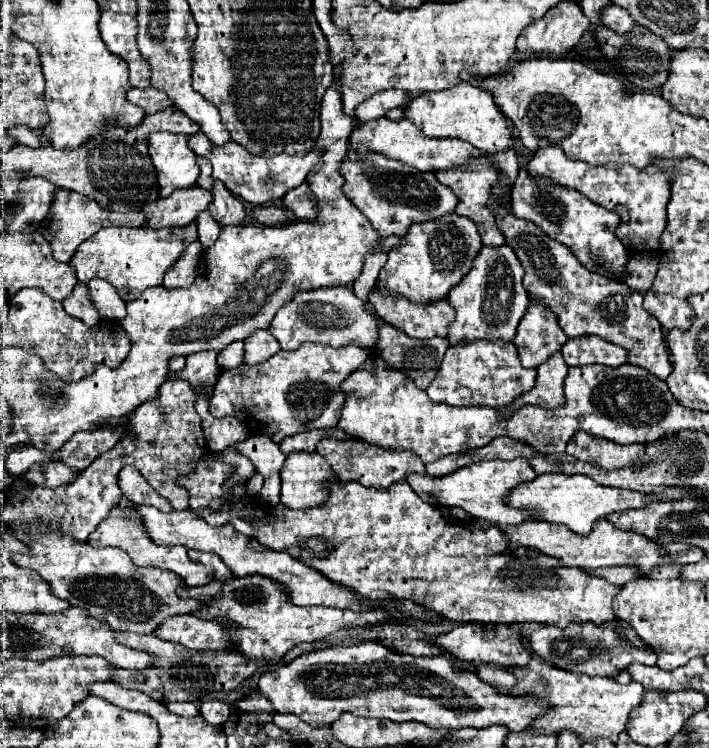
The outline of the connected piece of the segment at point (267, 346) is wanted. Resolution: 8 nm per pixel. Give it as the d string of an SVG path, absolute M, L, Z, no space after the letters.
M258 330L254 332L252 338L244 340L244 364L256 366L268 360L270 356L274 356L278 350L280 350L280 344L278 340L274 340L270 330Z

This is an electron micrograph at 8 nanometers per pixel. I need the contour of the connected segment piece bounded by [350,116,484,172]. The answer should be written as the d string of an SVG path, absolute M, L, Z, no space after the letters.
M386 116L378 120L370 120L358 128L352 130L350 144L366 144L370 150L384 154L392 160L406 162L418 170L444 170L444 168L460 168L466 166L470 156L482 156L484 152L474 148L472 144L466 144L462 140L438 140L438 138L428 138L412 120L388 120Z

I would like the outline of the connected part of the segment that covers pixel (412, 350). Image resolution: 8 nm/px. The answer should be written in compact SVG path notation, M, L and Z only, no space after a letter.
M380 322L380 342L376 346L376 352L394 368L400 368L402 372L406 372L414 384L420 388L420 390L426 390L428 384L434 380L436 376L436 370L440 368L440 362L442 362L442 356L444 352L448 350L450 342L448 338L430 338L430 340L416 340L416 338L410 338L408 334L404 334L402 330L396 330L392 324L386 324L386 322Z

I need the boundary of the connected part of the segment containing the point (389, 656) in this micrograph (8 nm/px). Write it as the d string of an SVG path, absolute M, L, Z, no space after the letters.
M362 642L356 646L334 646L326 650L316 650L310 654L302 654L290 664L282 664L280 668L266 672L258 680L258 688L280 714L296 714L302 722L312 728L334 724L340 714L350 712L354 716L368 716L392 722L422 722L430 728L446 728L458 730L464 726L472 728L488 728L494 724L506 726L510 732L526 730L536 716L546 712L546 704L542 700L520 700L498 694L492 686L480 684L476 674L470 672L454 672L450 658L446 656L406 656L396 654L382 644Z

